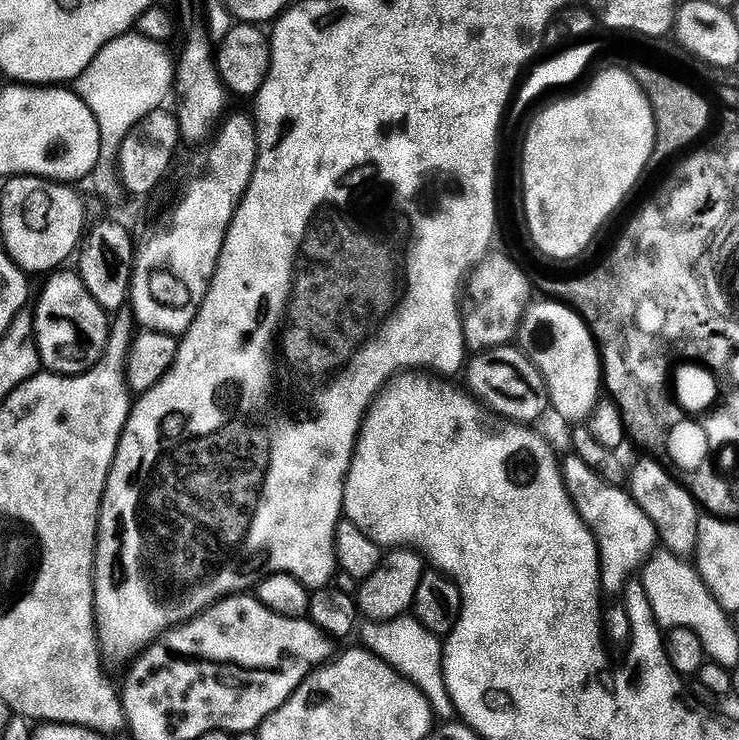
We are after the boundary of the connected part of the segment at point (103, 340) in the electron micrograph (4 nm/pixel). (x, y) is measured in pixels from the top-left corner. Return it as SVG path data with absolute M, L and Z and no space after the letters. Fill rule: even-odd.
M57 270L47 277L40 301L34 304L36 351L47 371L58 376L80 376L104 357L108 345L110 316L86 290L75 271Z

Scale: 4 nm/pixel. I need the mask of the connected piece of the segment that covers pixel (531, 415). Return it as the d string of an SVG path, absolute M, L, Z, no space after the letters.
M505 346L473 355L467 361L467 368L467 387L471 395L493 413L496 411L505 421L532 426L535 425L535 420L543 418L544 411L549 411L550 401L546 382L540 371L533 366L531 359L525 356L519 347Z

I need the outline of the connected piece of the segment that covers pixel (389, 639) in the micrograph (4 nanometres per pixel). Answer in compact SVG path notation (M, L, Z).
M408 614L399 616L397 620L381 620L366 624L363 647L375 656L383 658L391 668L404 675L428 699L428 704L437 717L451 717L448 715L453 715L454 709L444 677L444 646L441 637L426 630L426 626Z

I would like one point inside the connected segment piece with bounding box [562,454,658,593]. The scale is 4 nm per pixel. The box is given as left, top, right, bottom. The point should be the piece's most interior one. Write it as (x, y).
(623, 531)

